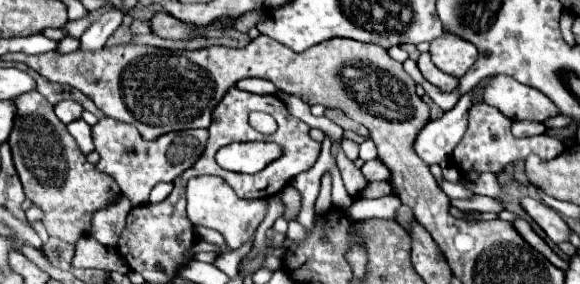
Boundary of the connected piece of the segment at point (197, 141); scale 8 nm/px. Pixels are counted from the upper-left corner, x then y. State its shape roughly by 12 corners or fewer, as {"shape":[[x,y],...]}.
{"shape":[[92,126],[96,168],[132,206],[194,166],[208,130],[144,140],[134,126]]}

